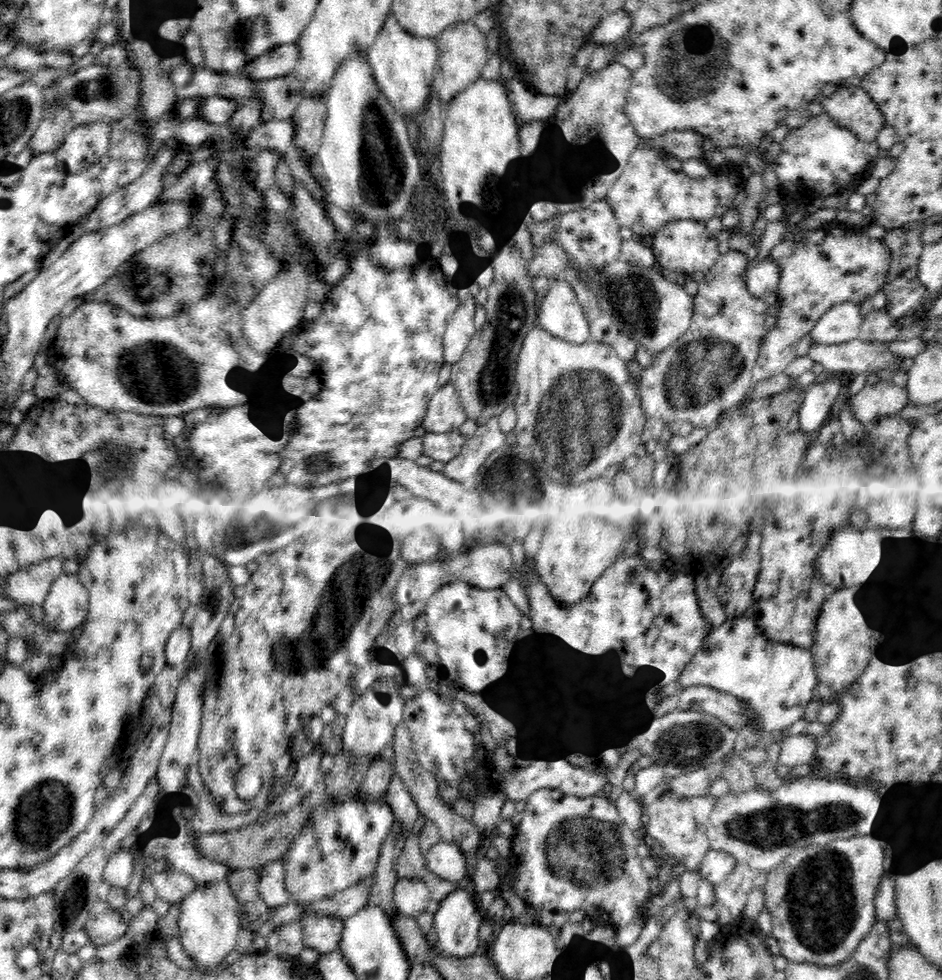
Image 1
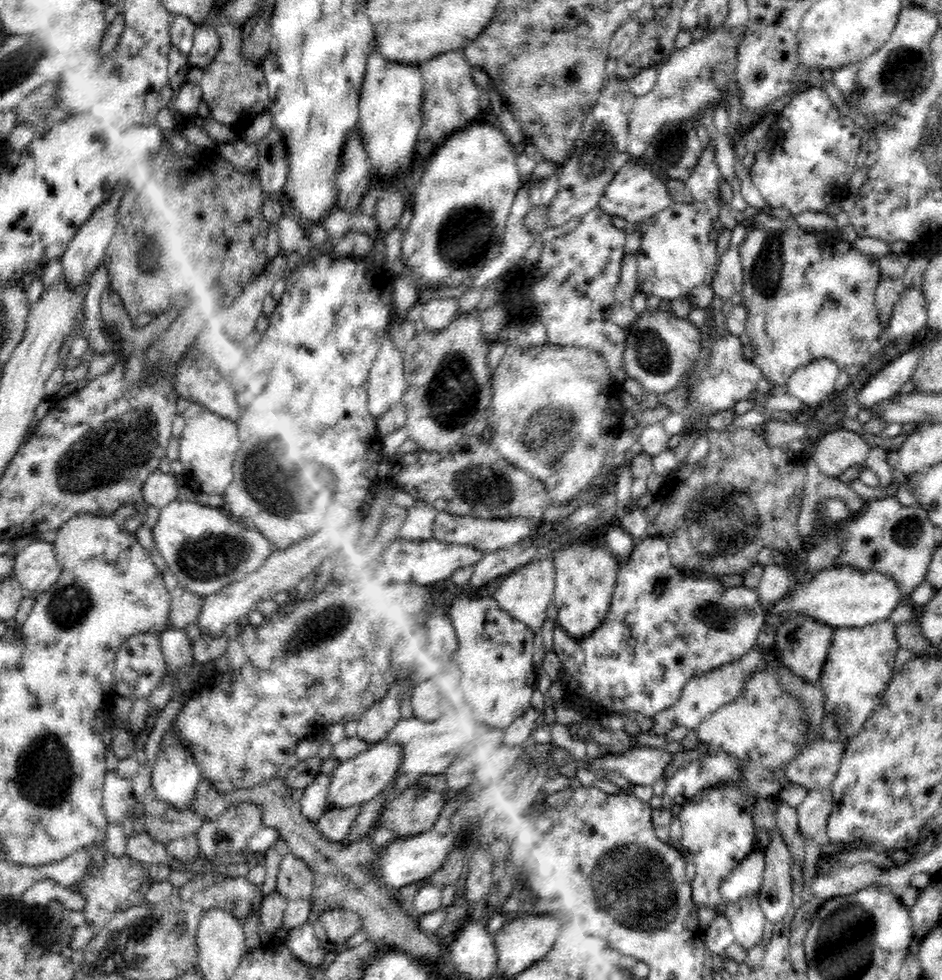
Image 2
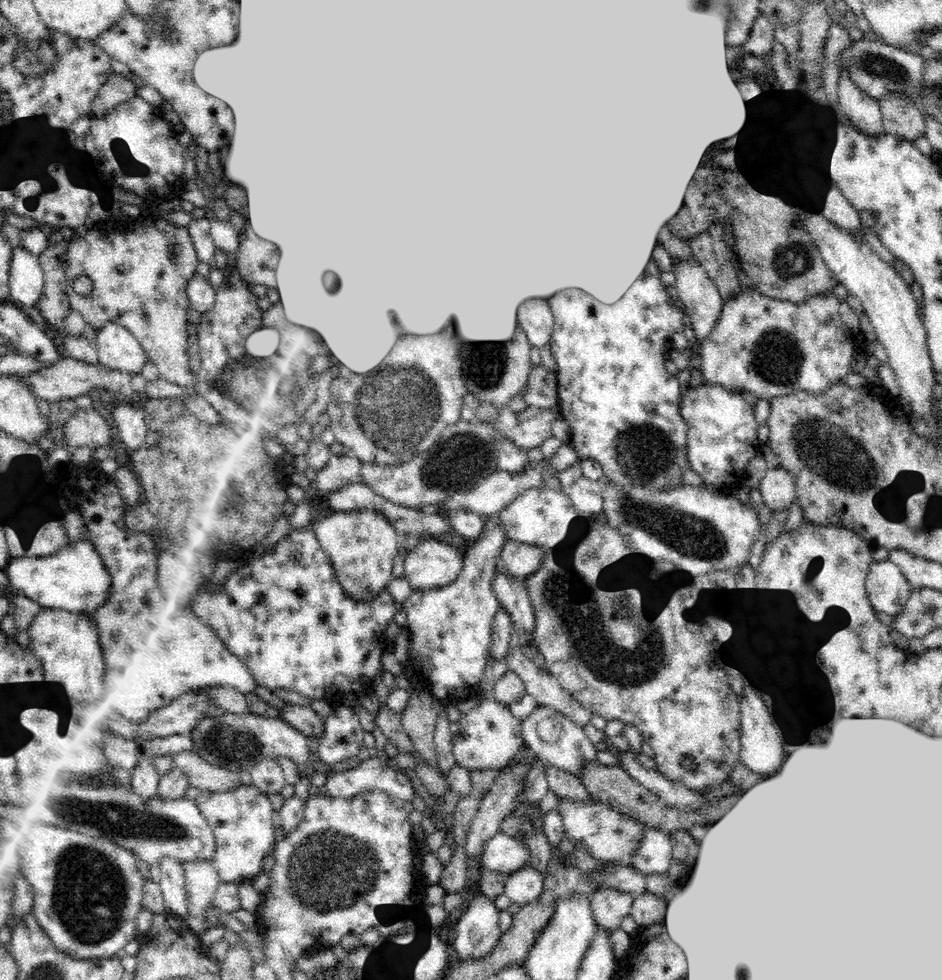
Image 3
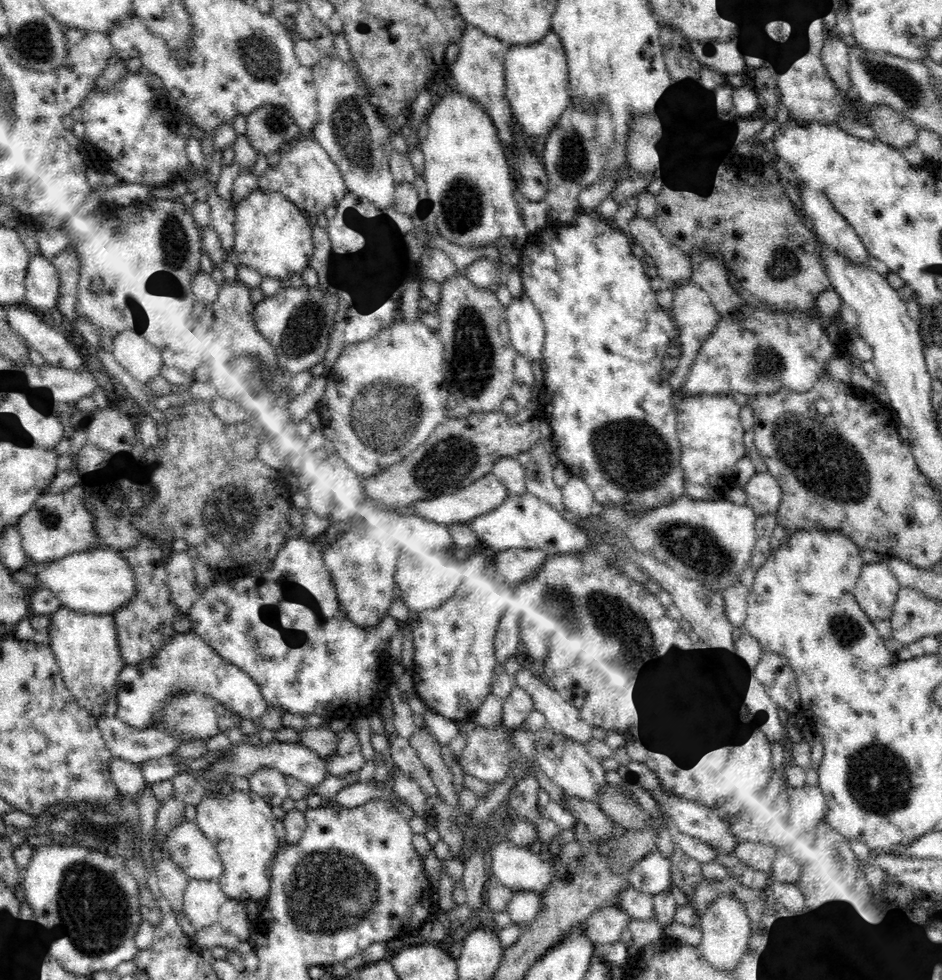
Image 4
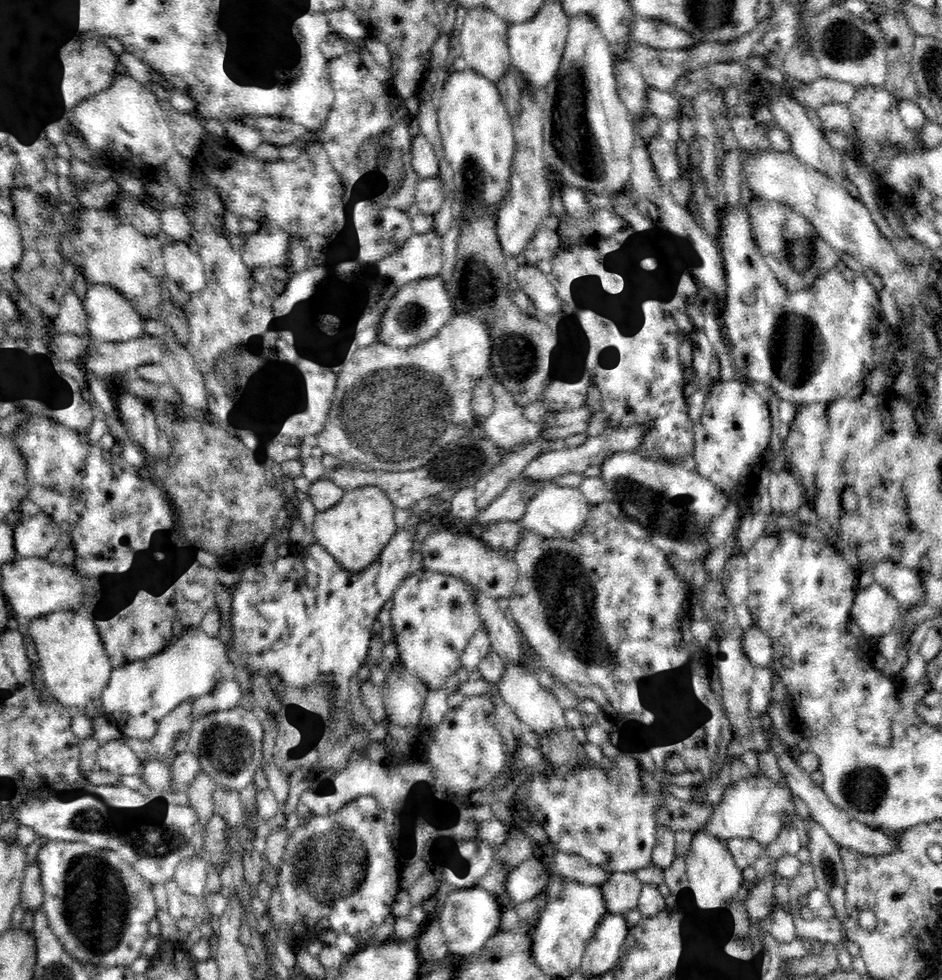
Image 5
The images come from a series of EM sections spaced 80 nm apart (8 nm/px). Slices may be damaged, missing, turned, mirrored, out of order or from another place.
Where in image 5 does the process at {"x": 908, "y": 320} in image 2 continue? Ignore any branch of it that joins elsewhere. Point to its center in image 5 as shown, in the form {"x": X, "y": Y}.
{"x": 3, "y": 236}

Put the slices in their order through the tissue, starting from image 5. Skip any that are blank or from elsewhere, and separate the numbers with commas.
5, 1, 3, 4, 2

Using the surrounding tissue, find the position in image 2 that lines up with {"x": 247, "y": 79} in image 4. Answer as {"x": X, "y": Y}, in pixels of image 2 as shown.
{"x": 699, "y": 105}

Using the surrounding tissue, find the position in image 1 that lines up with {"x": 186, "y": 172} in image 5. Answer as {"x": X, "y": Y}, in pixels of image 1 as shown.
{"x": 764, "y": 192}

